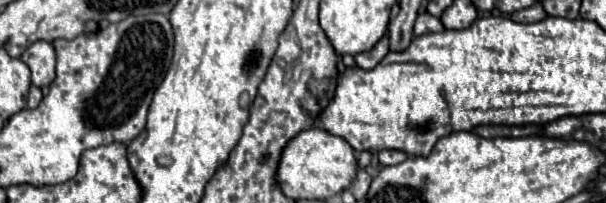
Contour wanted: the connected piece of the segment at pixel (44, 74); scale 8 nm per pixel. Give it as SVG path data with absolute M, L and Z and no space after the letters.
M38 40L32 46L26 48L22 54L22 60L30 66L32 70L32 84L38 88L48 86L54 80L54 68L56 68L56 54L54 46L46 40Z

